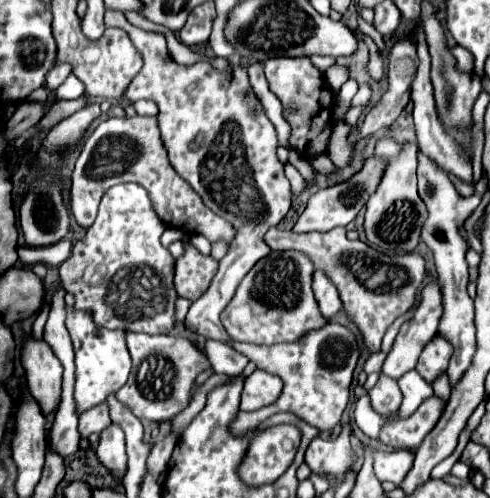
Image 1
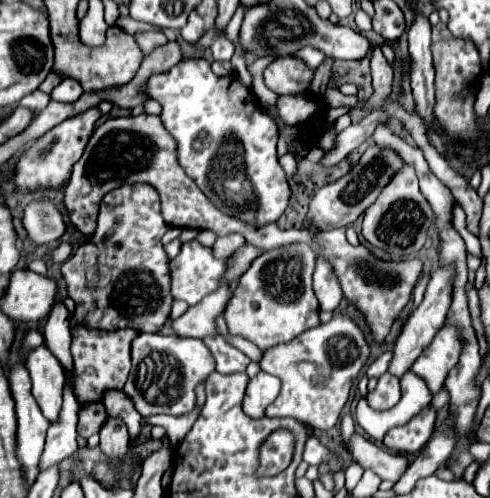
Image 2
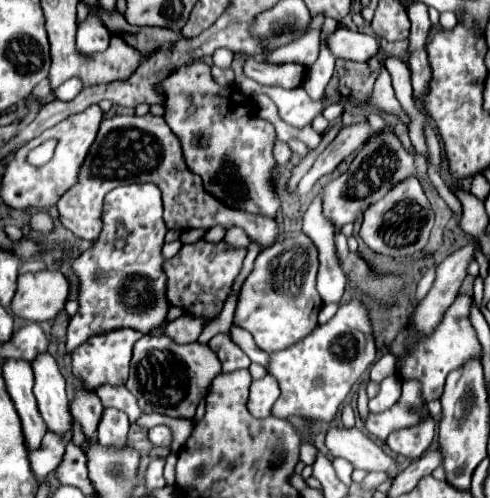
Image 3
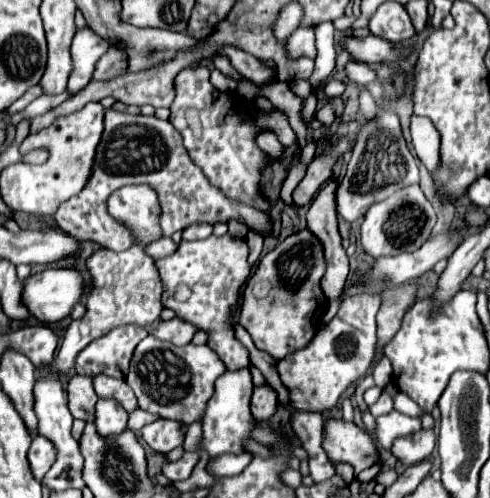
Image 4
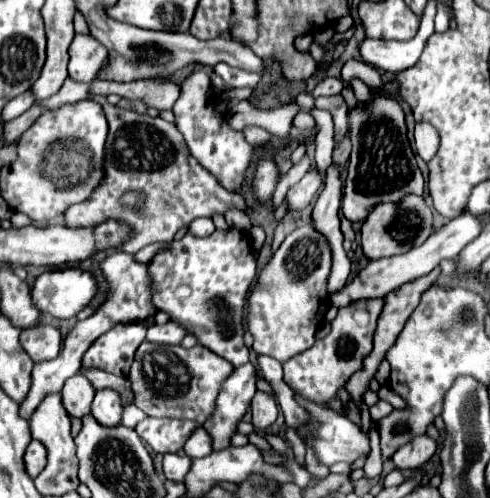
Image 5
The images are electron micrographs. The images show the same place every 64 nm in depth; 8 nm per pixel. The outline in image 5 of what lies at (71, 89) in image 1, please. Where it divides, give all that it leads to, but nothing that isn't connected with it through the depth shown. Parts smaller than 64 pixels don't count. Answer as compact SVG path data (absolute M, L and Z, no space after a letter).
M76 34L70 44L68 72L74 82L92 82L106 60L108 50L90 34Z

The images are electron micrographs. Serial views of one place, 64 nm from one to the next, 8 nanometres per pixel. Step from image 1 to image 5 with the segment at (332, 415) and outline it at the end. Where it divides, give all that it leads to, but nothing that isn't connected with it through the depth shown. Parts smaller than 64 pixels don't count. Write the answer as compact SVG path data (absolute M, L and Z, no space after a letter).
M370 298L340 308L338 316L330 324L330 332L324 338L316 340L312 348L298 356L292 356L282 364L284 382L292 388L292 392L308 402L330 402L336 392L350 380L350 376L362 368L364 358L372 352L372 336L382 306L382 298Z

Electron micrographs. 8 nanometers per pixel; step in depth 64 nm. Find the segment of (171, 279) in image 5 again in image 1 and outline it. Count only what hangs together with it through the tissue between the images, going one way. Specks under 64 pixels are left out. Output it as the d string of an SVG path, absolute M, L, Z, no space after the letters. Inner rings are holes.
M186 246L184 256L176 260L176 292L182 298L198 300L208 290L212 276L216 274L216 260L212 256L202 256L194 246ZM216 340L206 342L206 356L212 366L212 370L217 374L228 374L228 376L238 376L248 364L246 356L240 356L240 352L232 352L226 344L220 344Z

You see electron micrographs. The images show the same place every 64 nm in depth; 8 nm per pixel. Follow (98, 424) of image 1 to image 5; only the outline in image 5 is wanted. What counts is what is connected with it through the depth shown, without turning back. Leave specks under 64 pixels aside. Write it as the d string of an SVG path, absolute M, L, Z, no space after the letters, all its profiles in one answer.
M76 374L76 376L68 378L64 388L62 388L62 400L64 400L66 412L70 416L76 416L76 418L88 416L94 394L96 394L96 390L86 376Z

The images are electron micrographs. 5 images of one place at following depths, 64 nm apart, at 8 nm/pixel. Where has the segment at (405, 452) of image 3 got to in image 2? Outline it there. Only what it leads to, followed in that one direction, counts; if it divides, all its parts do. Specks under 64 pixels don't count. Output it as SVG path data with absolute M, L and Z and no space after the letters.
M426 406L408 424L396 426L386 432L384 446L394 452L418 452L430 438L436 422L436 410Z

